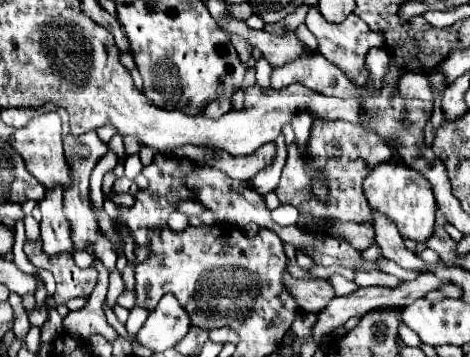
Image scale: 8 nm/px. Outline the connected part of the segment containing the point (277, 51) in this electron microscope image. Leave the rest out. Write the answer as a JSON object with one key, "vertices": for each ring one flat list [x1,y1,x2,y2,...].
{"vertices":[[216,18,216,22,226,30,228,34,238,34,244,40,248,40,256,50,262,52,262,56,272,64,272,66,282,66,292,60,296,60,300,54,308,52,300,46,298,38,294,32,288,32,284,36,274,36,266,30,252,30,246,26,246,22,234,20,234,18]]}

